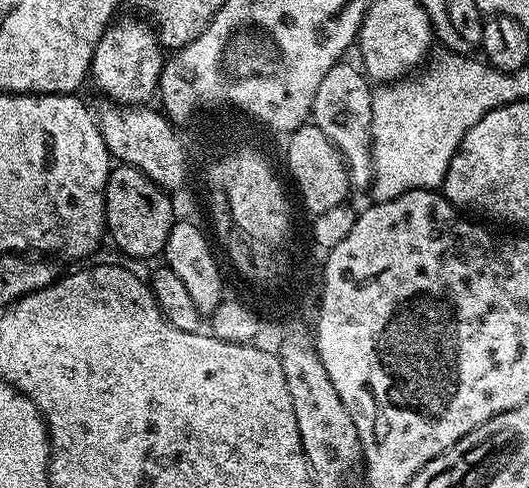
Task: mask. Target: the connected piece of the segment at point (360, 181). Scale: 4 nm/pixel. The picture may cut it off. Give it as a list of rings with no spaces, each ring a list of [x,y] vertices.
[[[340,62],[332,66],[329,74],[321,78],[321,86],[317,86],[317,98],[313,98],[311,116],[313,122],[337,146],[337,150],[347,161],[347,173],[351,179],[352,189],[363,190],[371,187],[371,105],[372,85],[368,77],[358,67],[348,62]]]

